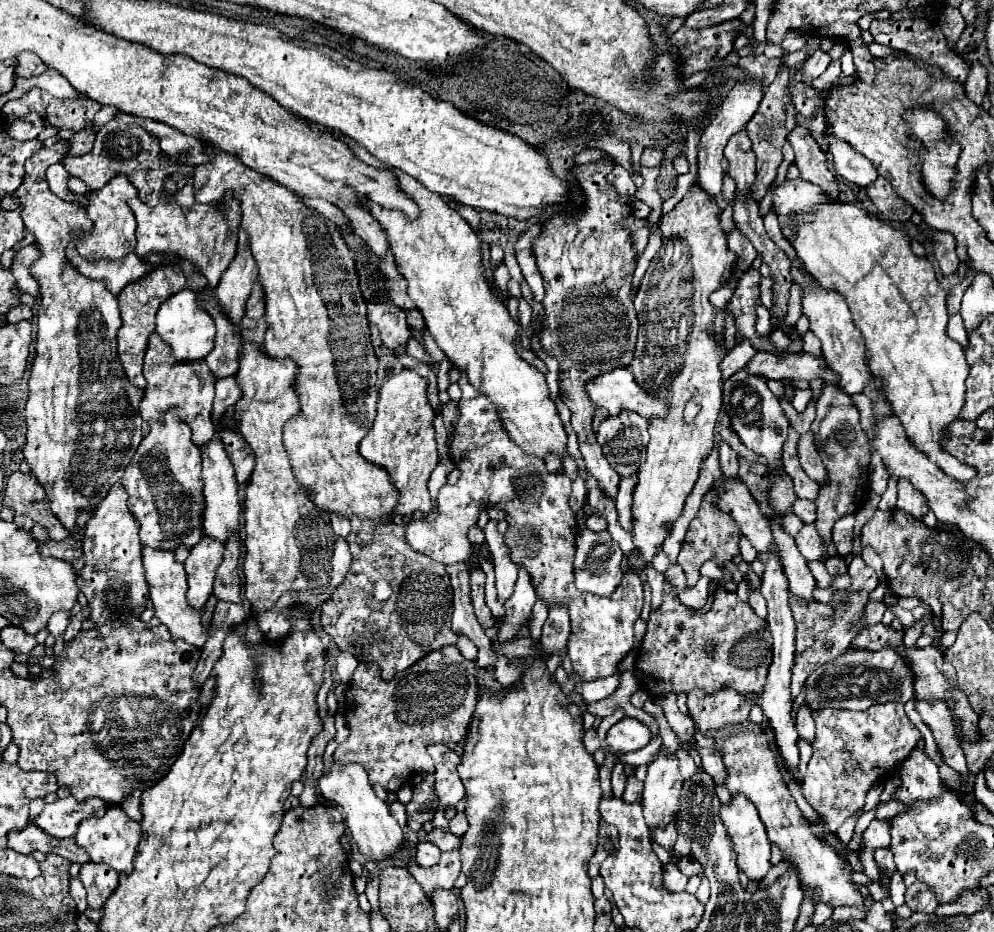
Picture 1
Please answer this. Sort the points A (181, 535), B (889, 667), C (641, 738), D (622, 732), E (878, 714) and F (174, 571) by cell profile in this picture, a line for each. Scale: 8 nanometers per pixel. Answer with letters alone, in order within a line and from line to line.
A
B
C D
E
F

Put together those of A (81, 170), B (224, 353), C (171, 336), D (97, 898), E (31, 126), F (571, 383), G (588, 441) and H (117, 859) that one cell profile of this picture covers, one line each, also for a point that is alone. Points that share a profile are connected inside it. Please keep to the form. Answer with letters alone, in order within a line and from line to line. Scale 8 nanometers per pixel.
A
B
C
D
E
F G
H

